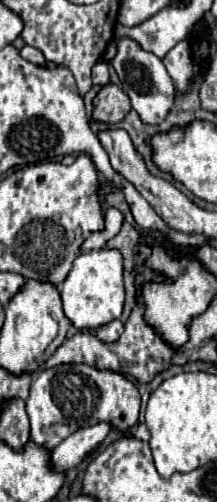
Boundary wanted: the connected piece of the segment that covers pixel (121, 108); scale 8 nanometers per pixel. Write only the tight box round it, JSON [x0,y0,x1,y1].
[93,84,131,124]

